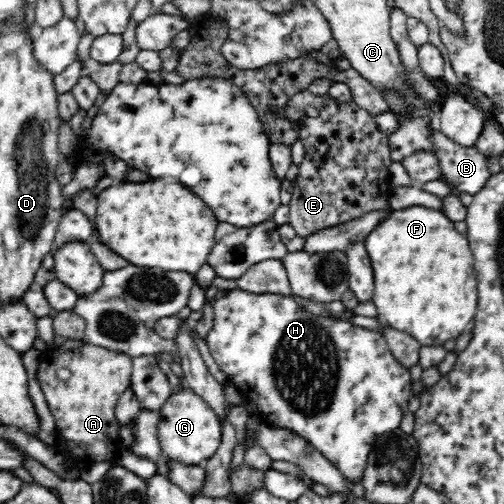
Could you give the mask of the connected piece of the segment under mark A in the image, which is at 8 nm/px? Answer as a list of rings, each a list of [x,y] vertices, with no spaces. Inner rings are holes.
[[[85,342],[77,350],[42,351],[37,373],[56,430],[66,440],[64,454],[72,454],[86,465],[113,463],[120,448],[115,406],[121,394],[131,388],[132,357]],[[62,368],[70,372],[66,382],[58,378],[58,370]]]

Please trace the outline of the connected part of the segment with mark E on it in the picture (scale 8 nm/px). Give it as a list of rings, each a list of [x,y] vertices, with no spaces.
[[[306,89],[290,96],[290,100],[287,102],[286,119],[298,124],[299,146],[305,150],[304,160],[302,160],[302,164],[299,164],[299,173],[293,181],[295,189],[288,205],[290,209],[289,224],[294,227],[297,236],[306,238],[319,232],[323,228],[330,228],[332,226],[348,223],[350,220],[360,219],[367,213],[373,212],[373,210],[384,210],[384,213],[388,213],[389,210],[391,210],[389,193],[392,184],[390,181],[390,174],[388,173],[388,167],[392,164],[391,148],[389,145],[388,134],[379,130],[375,123],[374,115],[367,110],[360,108],[353,100],[342,103],[334,100],[329,93],[326,93],[325,95],[314,95]]]

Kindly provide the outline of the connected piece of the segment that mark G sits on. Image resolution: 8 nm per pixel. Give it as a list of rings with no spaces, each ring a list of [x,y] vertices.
[[[190,387],[174,389],[159,413],[158,438],[163,453],[168,458],[186,465],[201,465],[218,450],[222,440],[222,421]]]

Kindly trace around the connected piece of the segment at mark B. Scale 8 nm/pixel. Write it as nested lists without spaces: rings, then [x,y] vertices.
[[[428,128],[432,133],[444,181],[453,186],[454,192],[467,192],[473,196],[488,182],[491,177],[487,156],[475,146],[466,147],[450,140],[442,132]]]

